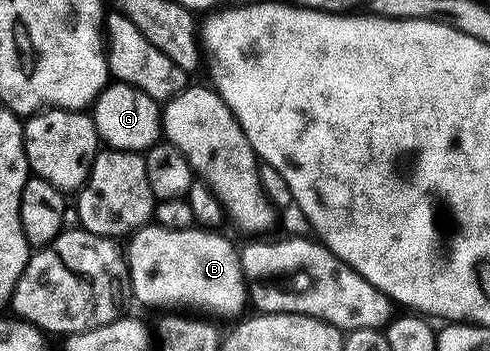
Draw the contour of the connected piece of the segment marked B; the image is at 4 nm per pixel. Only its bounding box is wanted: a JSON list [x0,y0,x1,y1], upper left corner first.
[126,224,249,314]

